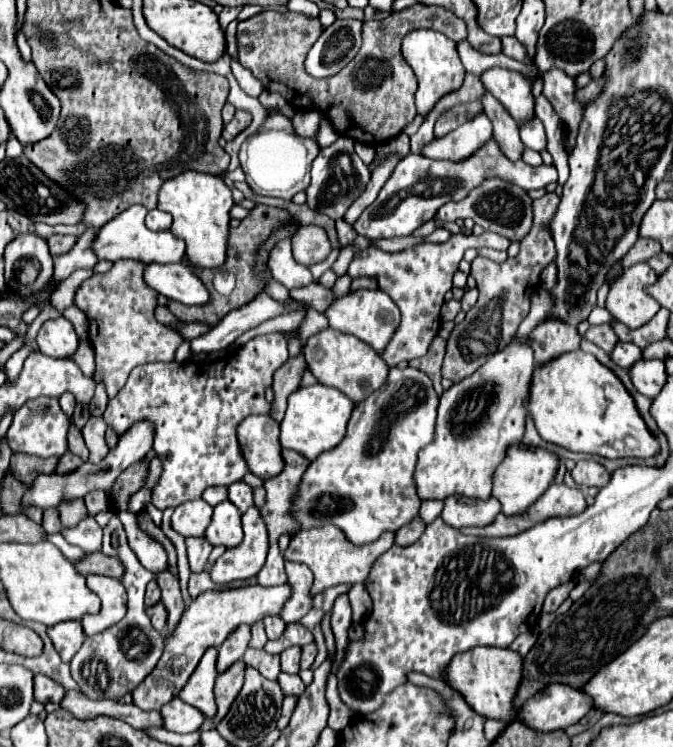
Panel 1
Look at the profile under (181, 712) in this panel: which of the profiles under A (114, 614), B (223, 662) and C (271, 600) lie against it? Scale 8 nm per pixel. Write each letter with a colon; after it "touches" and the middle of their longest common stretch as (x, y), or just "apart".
A: apart
B: apart
C: touches (168, 701)

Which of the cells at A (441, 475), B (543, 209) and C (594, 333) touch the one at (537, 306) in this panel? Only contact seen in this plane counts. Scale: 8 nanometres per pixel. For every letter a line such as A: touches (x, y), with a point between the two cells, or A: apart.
A: touches (521, 336)
B: touches (529, 311)
C: apart

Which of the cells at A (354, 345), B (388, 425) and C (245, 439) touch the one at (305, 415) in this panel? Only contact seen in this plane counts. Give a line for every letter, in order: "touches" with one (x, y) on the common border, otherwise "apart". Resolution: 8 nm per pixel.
A: touches (337, 389)
B: touches (342, 438)
C: touches (279, 436)

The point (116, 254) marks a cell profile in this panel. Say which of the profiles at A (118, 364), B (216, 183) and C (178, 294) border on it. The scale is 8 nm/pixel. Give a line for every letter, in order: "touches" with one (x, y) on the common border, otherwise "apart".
A: touches (131, 259)
B: touches (182, 241)
C: touches (164, 264)

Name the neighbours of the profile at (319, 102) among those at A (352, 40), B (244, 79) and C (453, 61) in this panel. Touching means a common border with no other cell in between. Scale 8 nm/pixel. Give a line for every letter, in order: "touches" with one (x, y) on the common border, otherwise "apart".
A: touches (341, 69)
B: touches (251, 72)
C: touches (410, 65)

